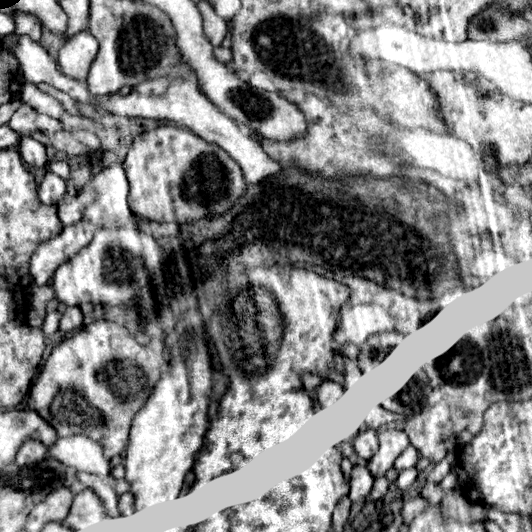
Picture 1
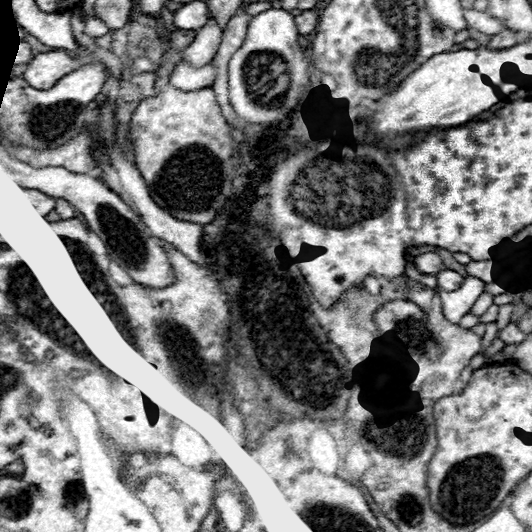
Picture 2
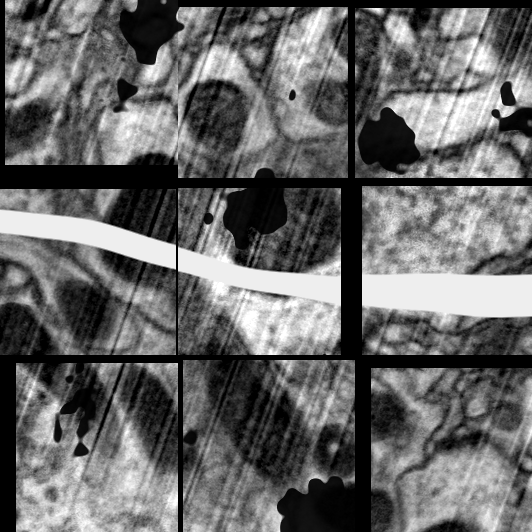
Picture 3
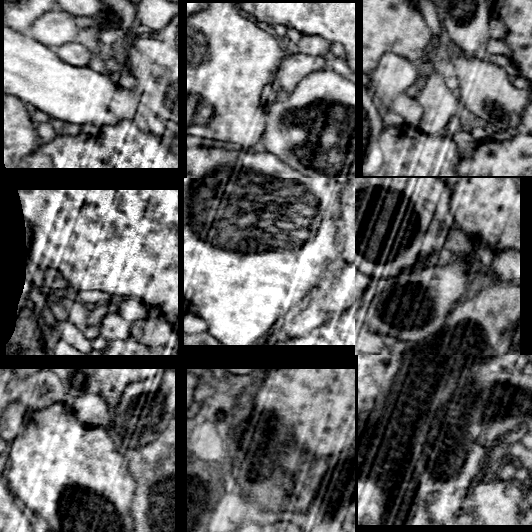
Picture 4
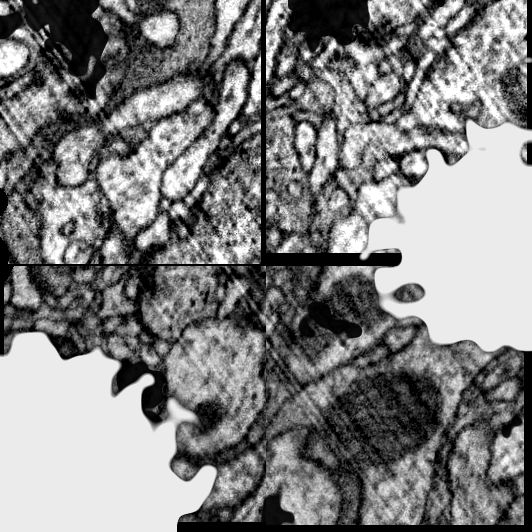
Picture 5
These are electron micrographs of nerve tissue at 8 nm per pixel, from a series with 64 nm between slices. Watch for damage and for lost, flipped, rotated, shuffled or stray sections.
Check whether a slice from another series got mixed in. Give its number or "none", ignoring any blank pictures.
5

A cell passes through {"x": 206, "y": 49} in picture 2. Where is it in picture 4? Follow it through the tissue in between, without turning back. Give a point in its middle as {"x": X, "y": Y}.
{"x": 407, "y": 108}

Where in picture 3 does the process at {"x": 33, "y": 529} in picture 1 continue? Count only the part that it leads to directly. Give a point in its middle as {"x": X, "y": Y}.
{"x": 464, "y": 19}

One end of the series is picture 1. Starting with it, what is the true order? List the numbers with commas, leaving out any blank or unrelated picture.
1, 2, 3, 4

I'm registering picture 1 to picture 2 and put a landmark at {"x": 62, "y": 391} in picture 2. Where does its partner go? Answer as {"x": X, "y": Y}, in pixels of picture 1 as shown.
{"x": 384, "y": 44}

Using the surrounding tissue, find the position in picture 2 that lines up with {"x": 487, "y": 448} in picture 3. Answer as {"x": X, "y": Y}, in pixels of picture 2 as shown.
{"x": 525, "y": 377}

